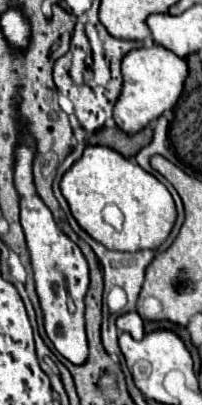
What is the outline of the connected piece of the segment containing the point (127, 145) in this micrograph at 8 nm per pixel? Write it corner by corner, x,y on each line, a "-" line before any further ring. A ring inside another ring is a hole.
147,126
147,128
143,128
141,132
137,132
133,136
127,136
121,130
117,130
117,128
107,128
107,132
97,132
93,136
95,144
97,144
97,140
105,140
105,134
107,134
107,142
105,144
109,148
113,148
115,152
121,152
125,158
133,158
143,146
147,146
151,142
153,128

